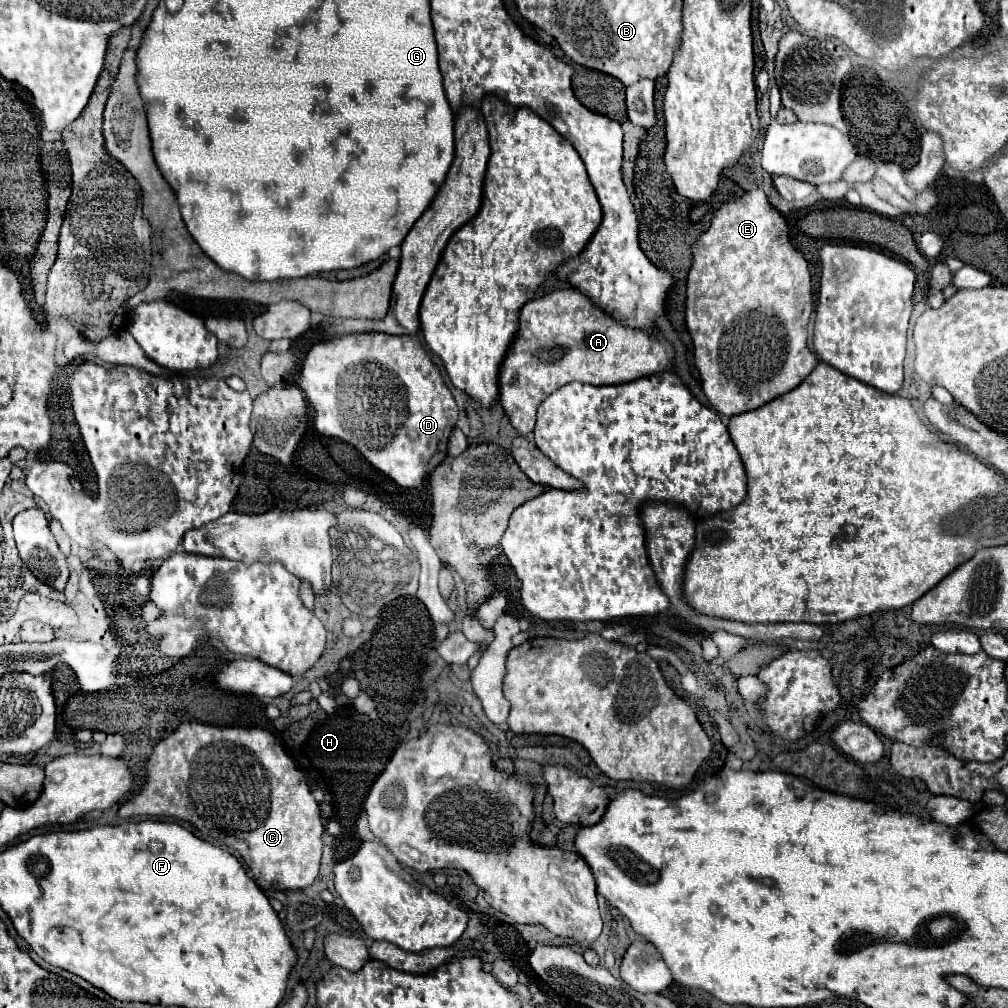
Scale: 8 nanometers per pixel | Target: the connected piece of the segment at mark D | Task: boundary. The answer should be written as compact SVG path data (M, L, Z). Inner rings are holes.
M355 333L317 343L301 365L299 387L314 413L312 425L318 435L353 445L373 467L405 489L421 485L447 455L447 439L459 415L457 403L417 337Z

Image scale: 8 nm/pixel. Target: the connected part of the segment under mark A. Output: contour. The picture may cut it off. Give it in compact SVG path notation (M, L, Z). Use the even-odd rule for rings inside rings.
M557 289L527 301L519 311L519 331L501 363L497 381L499 405L511 425L521 435L529 435L539 403L571 381L613 385L669 369L673 369L673 347L661 333L617 325L577 289Z

